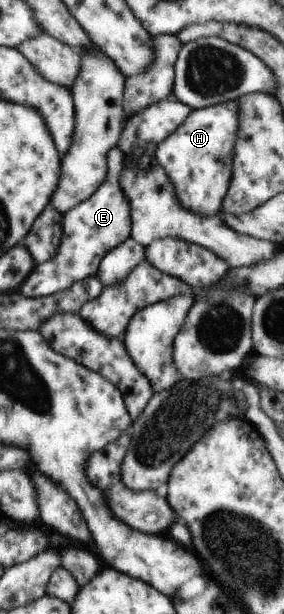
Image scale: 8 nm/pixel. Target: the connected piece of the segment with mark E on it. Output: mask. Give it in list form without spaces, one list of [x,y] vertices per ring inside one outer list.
[[[115,147],[107,153],[108,173],[105,181],[89,199],[62,214],[63,236],[57,253],[49,261],[33,267],[33,270],[27,275],[27,279],[17,290],[21,295],[27,298],[49,296],[57,291],[69,289],[77,281],[94,277],[98,273],[103,257],[130,238],[131,205],[121,188],[121,171],[125,167],[124,159],[123,151],[119,147]]]

